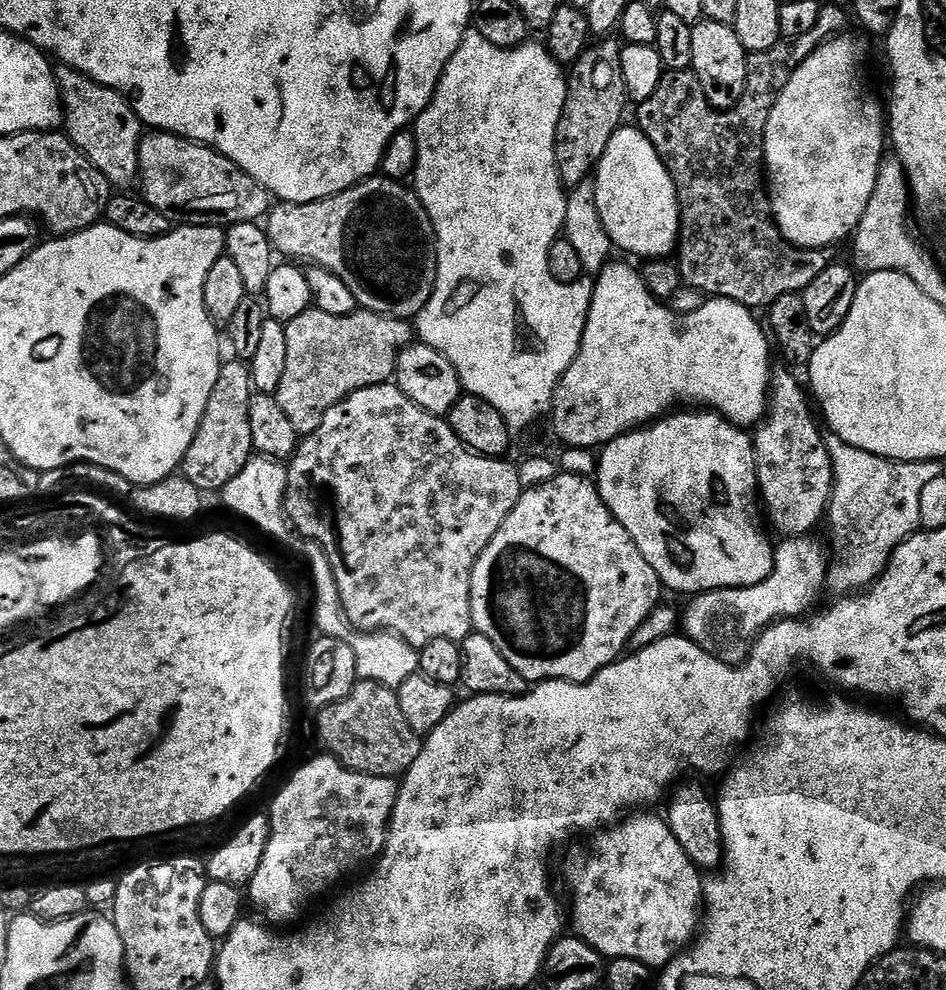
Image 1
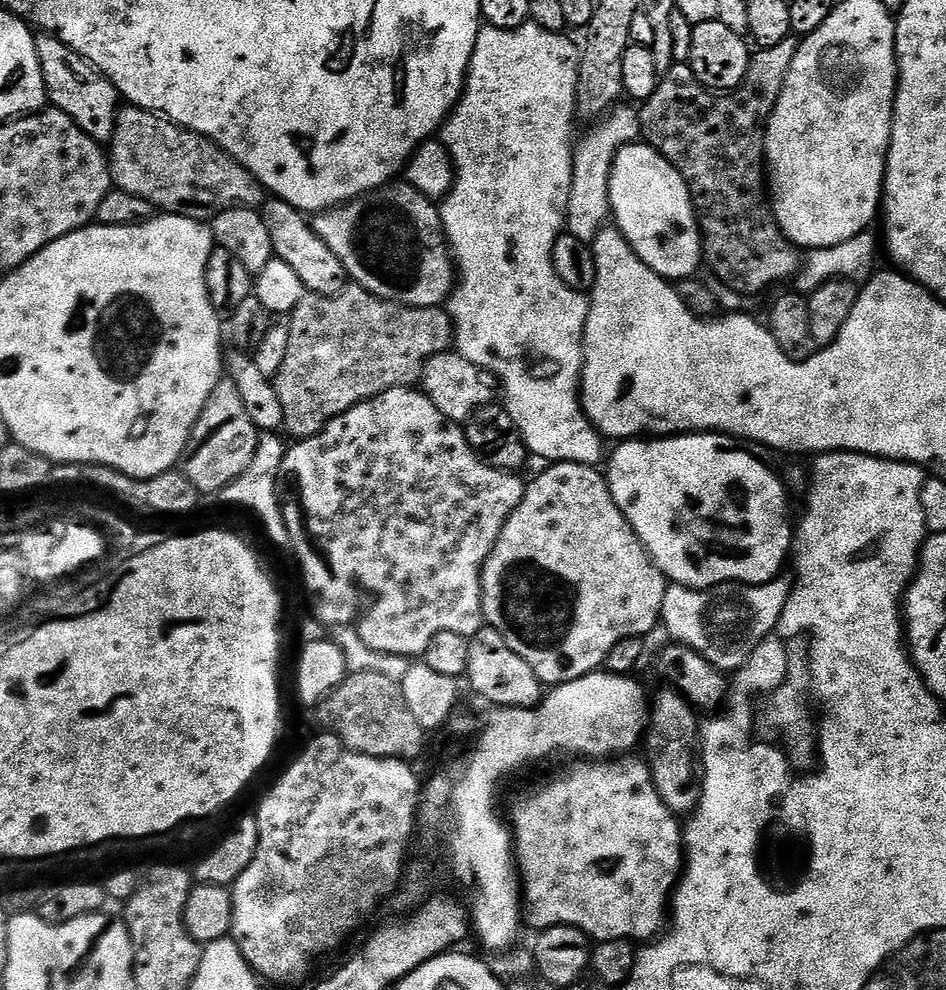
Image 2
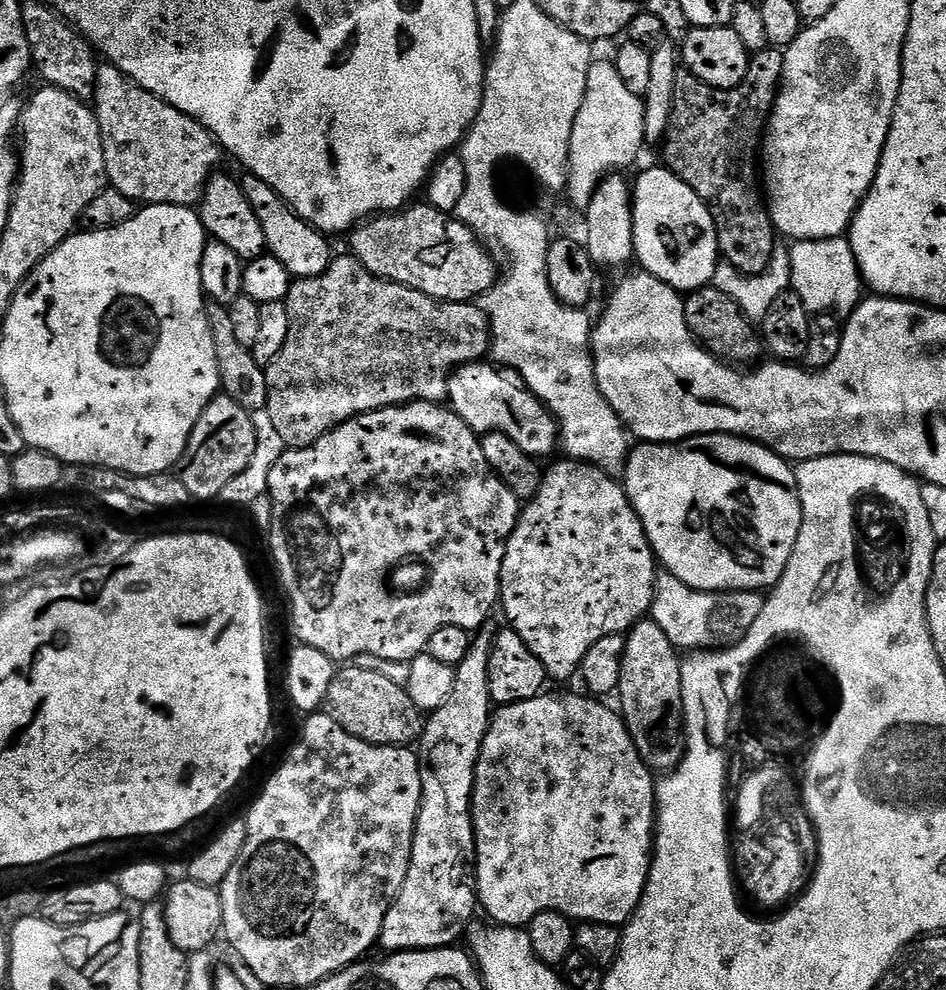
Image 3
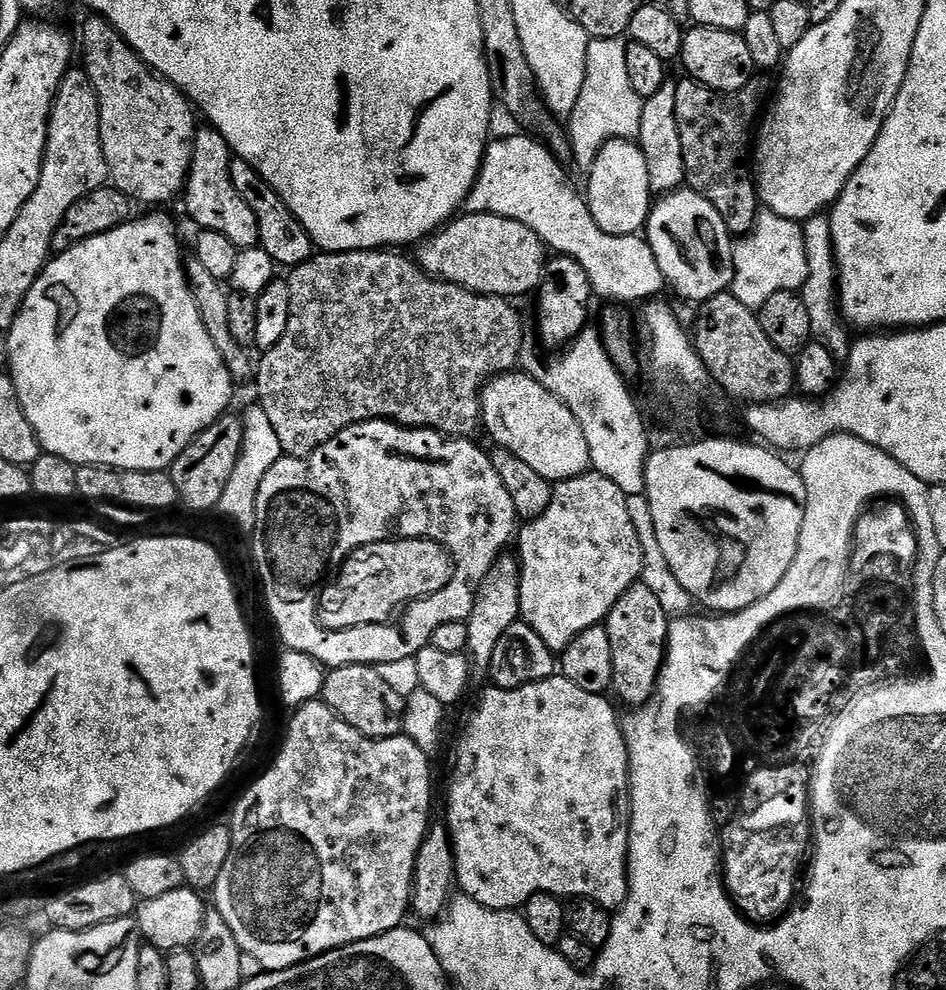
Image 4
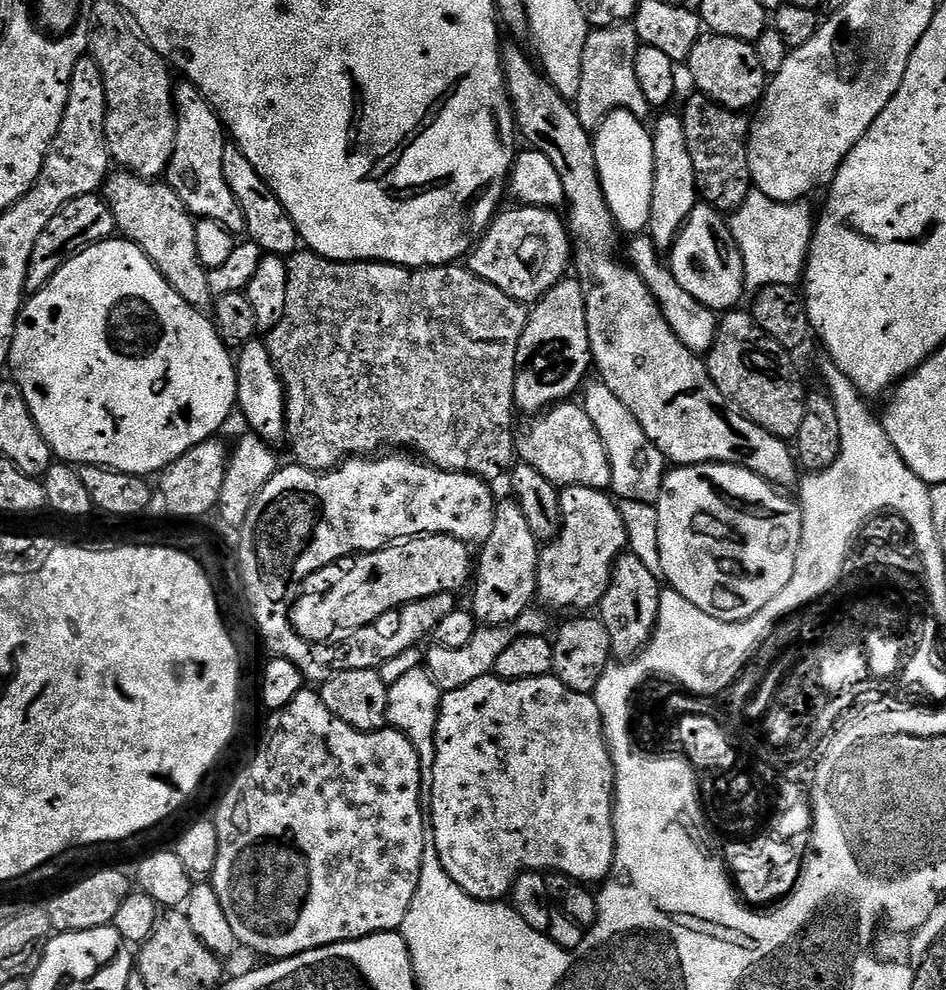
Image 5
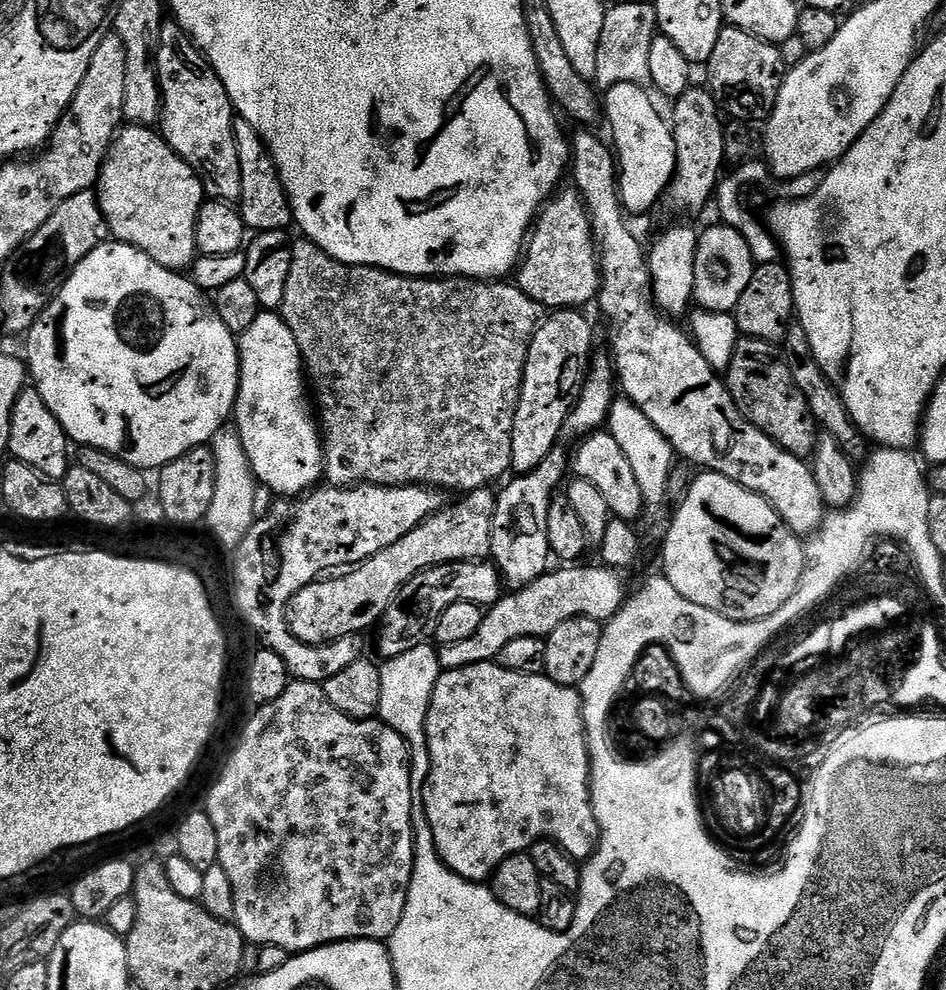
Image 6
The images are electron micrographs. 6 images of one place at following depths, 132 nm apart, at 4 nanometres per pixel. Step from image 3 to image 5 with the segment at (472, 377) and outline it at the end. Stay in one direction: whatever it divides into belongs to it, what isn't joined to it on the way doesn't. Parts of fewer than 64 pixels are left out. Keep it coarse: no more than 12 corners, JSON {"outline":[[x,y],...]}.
{"outline":[[576,402],[543,413],[518,456],[561,489],[608,490],[606,446]]}

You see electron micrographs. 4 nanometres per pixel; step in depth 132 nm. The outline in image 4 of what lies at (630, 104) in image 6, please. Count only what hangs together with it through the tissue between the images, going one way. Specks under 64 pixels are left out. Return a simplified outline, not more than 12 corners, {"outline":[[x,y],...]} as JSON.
{"outline":[[606,142],[587,176],[606,234],[645,227],[654,193],[639,143]]}

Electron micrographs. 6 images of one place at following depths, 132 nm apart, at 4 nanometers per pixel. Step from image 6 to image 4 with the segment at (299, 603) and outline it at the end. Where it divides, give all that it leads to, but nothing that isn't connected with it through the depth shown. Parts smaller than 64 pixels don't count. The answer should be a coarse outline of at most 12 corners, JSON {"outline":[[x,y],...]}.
{"outline":[[427,538],[371,545],[353,584],[321,591],[329,632],[387,624],[441,595],[452,555]]}

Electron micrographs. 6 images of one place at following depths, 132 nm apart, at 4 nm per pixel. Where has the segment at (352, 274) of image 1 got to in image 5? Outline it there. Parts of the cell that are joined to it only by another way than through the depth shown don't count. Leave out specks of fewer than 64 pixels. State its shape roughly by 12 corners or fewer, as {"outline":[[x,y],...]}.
{"outline":[[551,208],[501,211],[466,266],[531,306],[569,275]]}

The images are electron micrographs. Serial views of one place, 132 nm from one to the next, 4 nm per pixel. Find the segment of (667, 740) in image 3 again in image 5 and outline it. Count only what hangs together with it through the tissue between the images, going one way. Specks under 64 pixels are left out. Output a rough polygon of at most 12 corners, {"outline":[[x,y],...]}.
{"outline":[[632,551],[614,562],[598,619],[612,655],[648,647],[661,577]]}

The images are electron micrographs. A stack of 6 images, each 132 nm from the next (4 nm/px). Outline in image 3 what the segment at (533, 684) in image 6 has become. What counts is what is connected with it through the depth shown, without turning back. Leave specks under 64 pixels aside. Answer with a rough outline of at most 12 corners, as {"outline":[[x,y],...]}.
{"outline":[[584,696],[497,707],[476,763],[476,898],[623,926],[656,780]]}

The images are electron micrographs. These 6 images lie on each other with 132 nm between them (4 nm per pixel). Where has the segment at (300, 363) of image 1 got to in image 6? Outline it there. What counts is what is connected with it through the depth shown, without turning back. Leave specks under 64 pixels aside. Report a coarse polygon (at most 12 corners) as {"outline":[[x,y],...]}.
{"outline":[[291,250],[337,488],[495,485],[542,305]]}

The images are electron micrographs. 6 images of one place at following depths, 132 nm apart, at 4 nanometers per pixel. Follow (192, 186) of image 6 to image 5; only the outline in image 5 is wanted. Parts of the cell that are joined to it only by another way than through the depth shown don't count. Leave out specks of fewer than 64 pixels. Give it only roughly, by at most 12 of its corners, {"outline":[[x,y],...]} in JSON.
{"outline":[[116,170],[116,227],[195,308],[214,297],[175,187]]}

